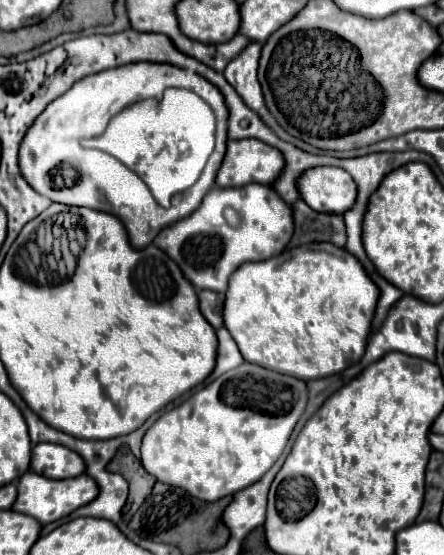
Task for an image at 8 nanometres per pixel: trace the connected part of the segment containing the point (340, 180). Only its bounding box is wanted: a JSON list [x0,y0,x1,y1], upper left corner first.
[297,166,357,214]

